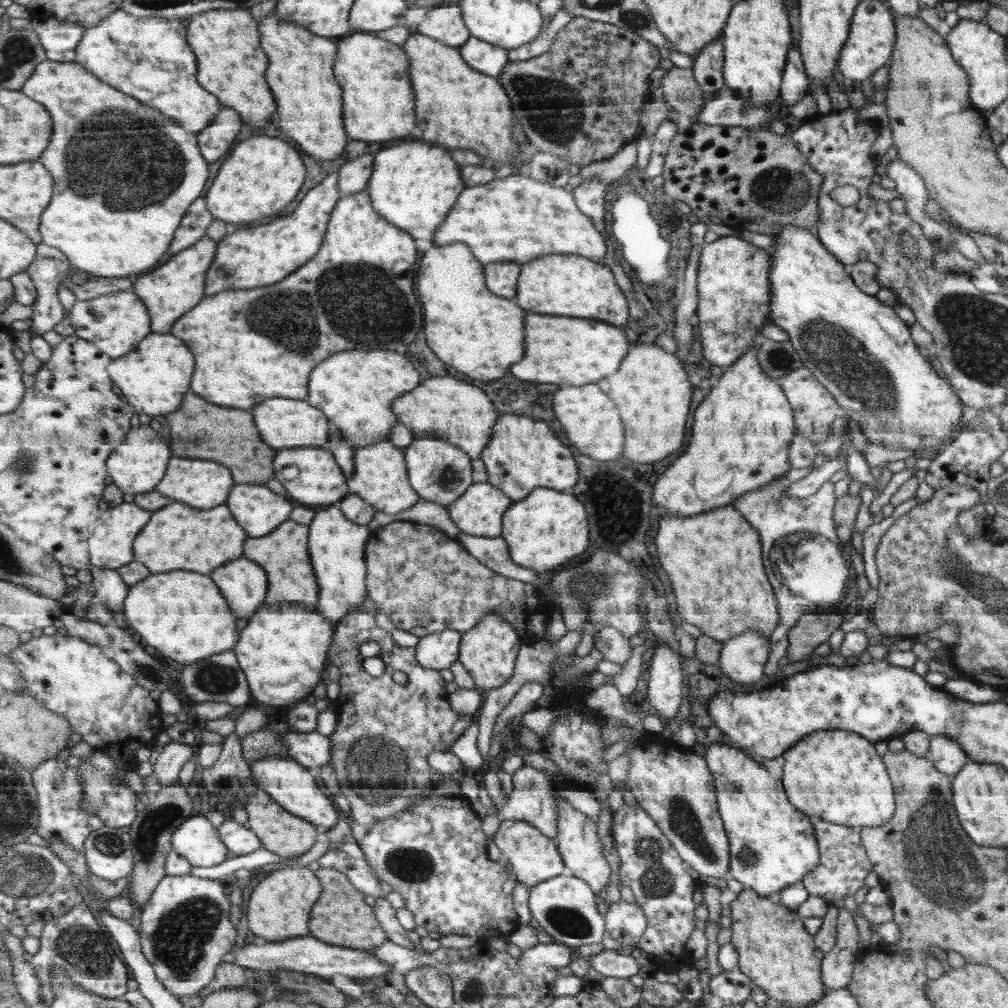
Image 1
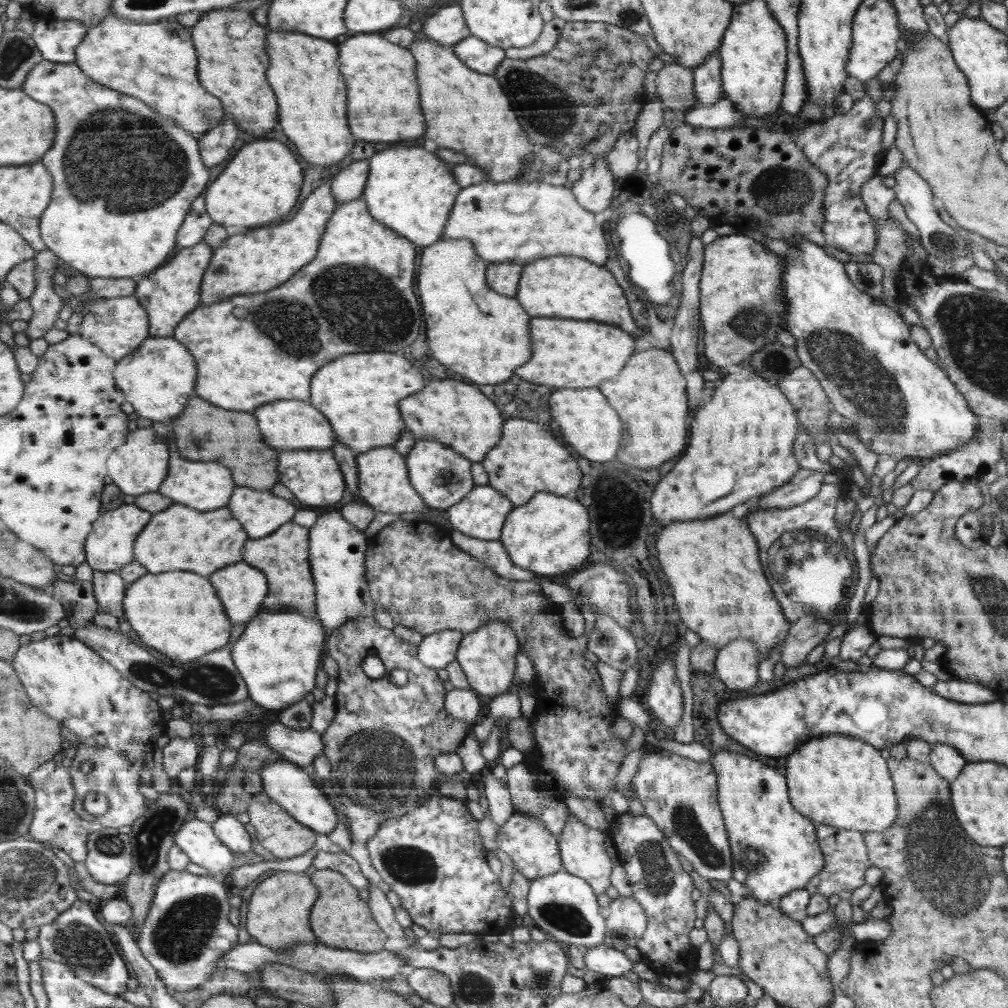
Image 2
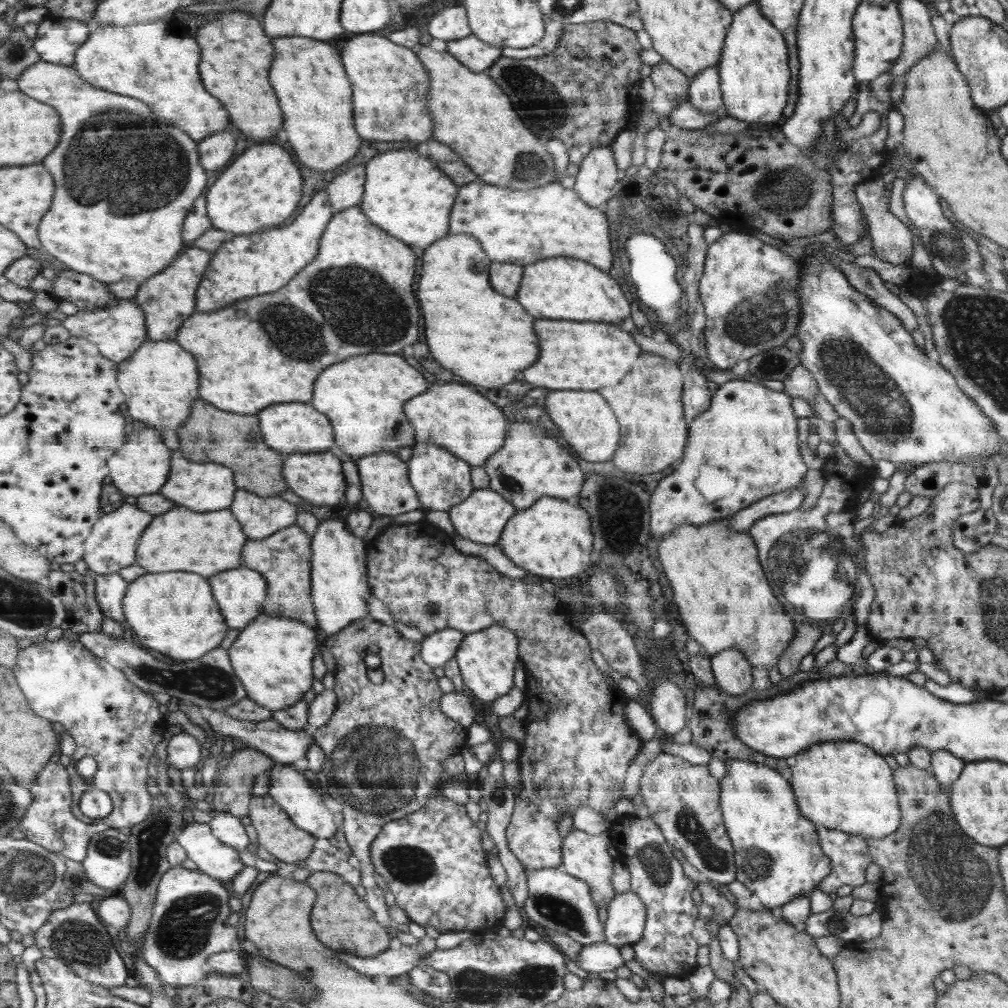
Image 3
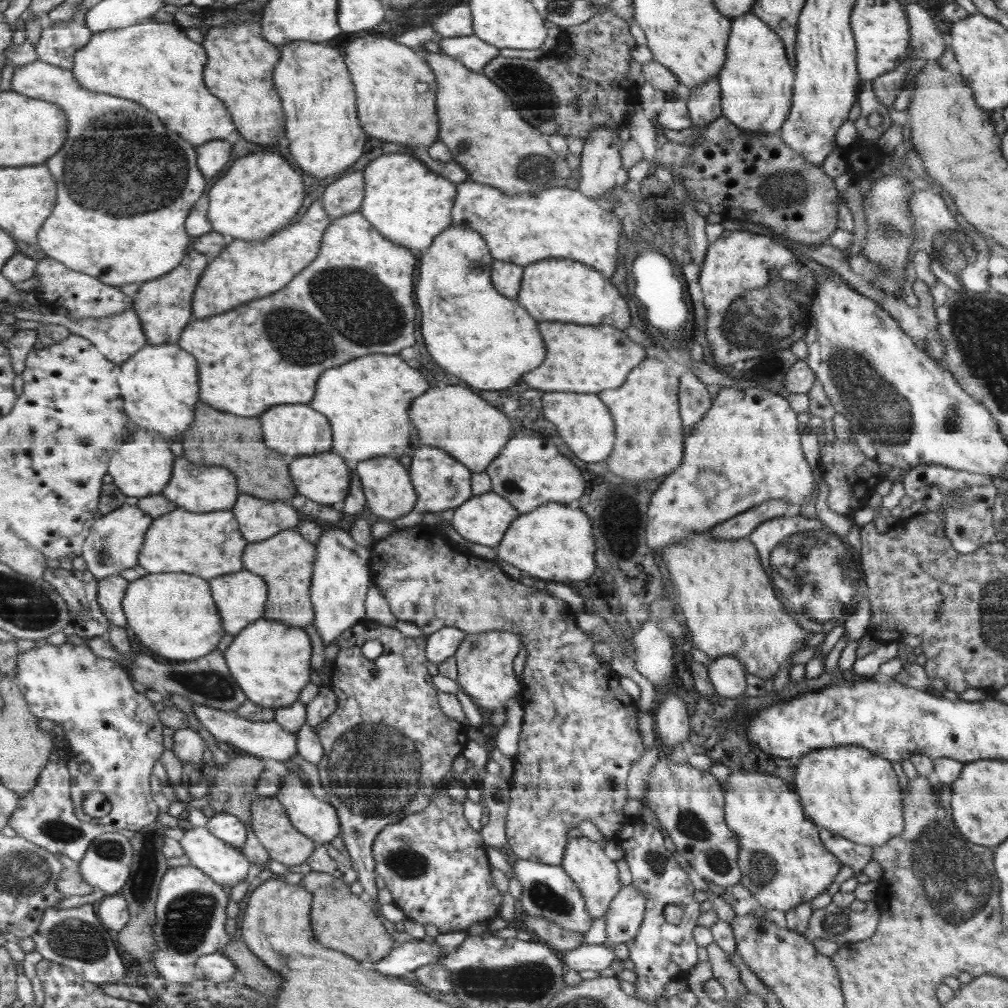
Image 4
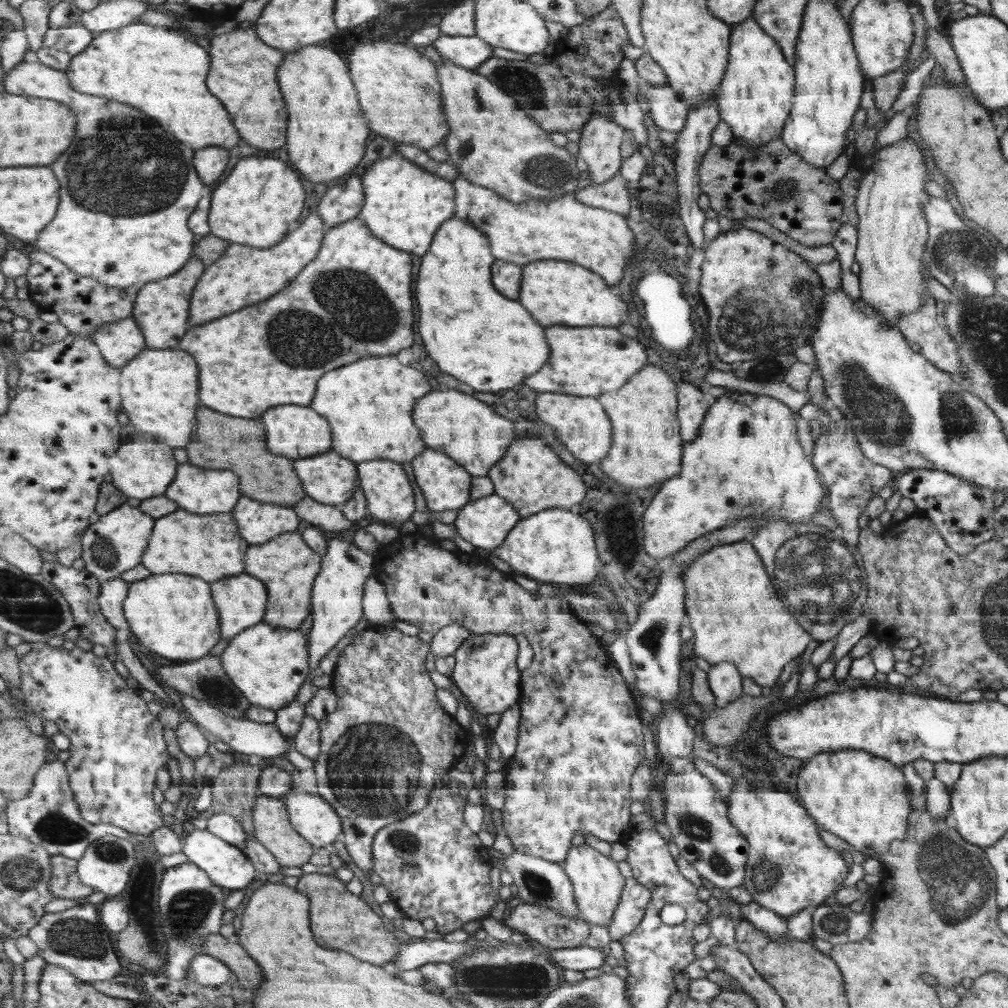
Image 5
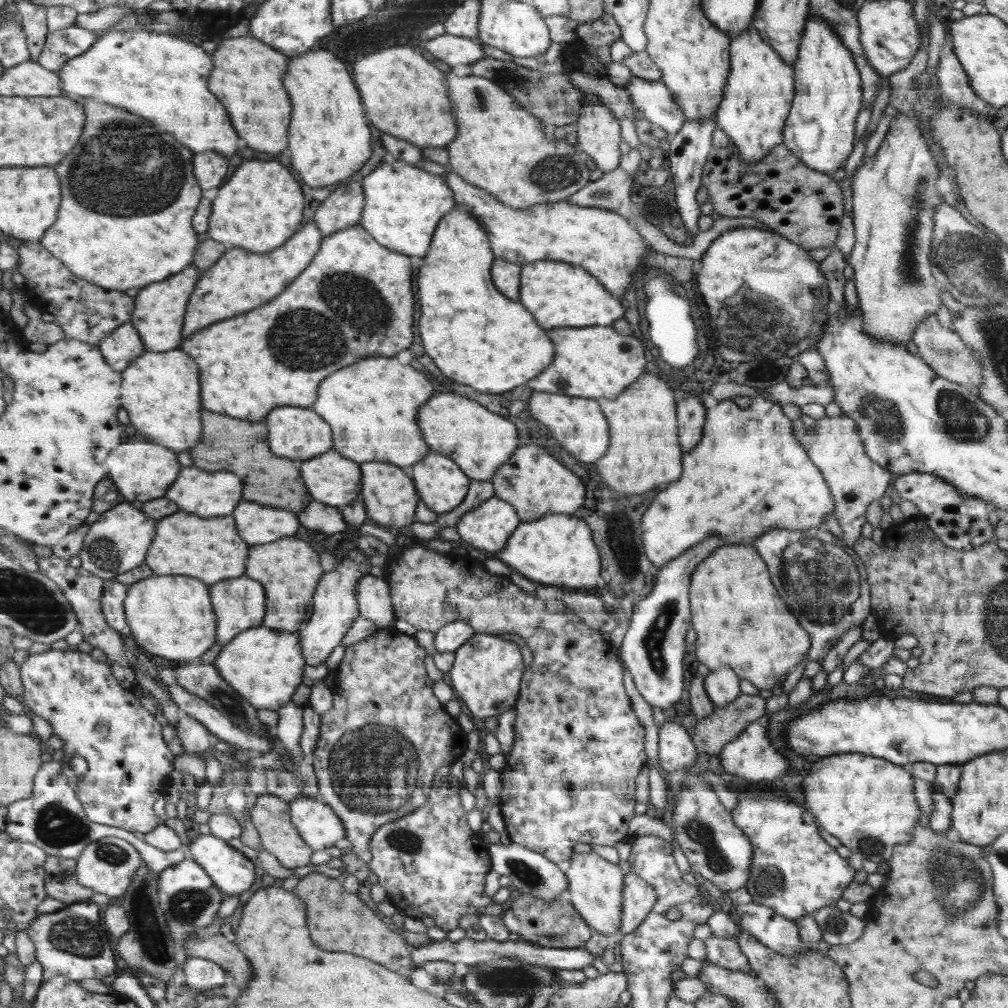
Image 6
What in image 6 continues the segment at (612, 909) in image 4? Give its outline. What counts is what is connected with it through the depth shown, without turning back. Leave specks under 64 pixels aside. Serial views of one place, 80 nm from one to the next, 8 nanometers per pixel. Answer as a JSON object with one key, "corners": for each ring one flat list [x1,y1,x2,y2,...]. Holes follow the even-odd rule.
{"corners":[[630,869,625,880,623,896,623,921,620,924,620,936,628,935,648,917,657,899,656,891,651,884,642,880]]}

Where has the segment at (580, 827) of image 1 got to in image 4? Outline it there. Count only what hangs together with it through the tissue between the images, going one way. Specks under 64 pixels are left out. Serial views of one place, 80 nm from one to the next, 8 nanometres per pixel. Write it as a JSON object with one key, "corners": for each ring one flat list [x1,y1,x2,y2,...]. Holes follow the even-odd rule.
{"corners":[[583,836,575,837,568,843,563,862,560,864,566,874,578,885,587,913,592,917,592,920,607,915,612,900,620,890,618,868,614,866,611,857,608,857,604,850,605,848,596,841]]}

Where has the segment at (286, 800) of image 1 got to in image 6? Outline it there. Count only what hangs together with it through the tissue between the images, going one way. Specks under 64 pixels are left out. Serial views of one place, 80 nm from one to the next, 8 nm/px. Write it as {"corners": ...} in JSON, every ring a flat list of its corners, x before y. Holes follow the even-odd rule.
{"corners":[[300,798,290,803,291,819,311,848,324,850,345,838,341,817,331,805,320,804,312,798]]}

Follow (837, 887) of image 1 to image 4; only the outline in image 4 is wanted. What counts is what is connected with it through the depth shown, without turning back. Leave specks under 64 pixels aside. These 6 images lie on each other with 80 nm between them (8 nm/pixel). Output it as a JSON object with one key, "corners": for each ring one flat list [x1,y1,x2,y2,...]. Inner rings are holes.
{"corners":[[819,827,819,836,827,851,831,852,840,864,846,864,852,868,860,884,871,881,869,876,863,873,863,868,874,858,874,850,871,846,856,844,855,841,848,840,848,837,840,836,839,833,830,832,822,827],[860,871,859,875,855,875]]}

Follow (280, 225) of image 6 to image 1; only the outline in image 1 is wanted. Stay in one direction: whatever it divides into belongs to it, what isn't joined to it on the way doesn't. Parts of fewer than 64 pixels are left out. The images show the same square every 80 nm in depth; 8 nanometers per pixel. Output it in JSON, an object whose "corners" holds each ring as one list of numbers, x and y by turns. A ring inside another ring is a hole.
{"corners":[[254,136,236,148,234,156,224,164,218,180,209,189,205,199,215,218,236,224,252,224,282,212,300,192,304,178,306,166,292,146,280,138]]}

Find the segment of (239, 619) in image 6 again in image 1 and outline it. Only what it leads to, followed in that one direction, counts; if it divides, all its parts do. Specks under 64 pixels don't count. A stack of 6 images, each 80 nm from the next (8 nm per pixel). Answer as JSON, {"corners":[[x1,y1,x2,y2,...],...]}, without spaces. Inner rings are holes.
{"corners":[[240,558,218,568,211,576,230,600,232,610,239,618,250,618,263,606,270,578,256,562]]}

